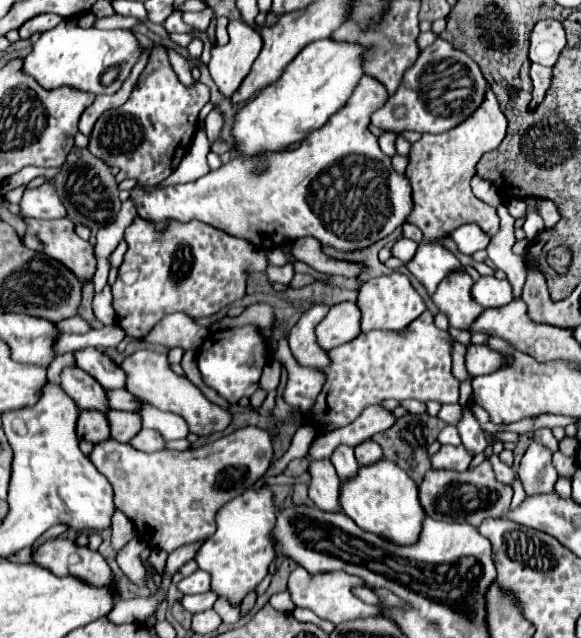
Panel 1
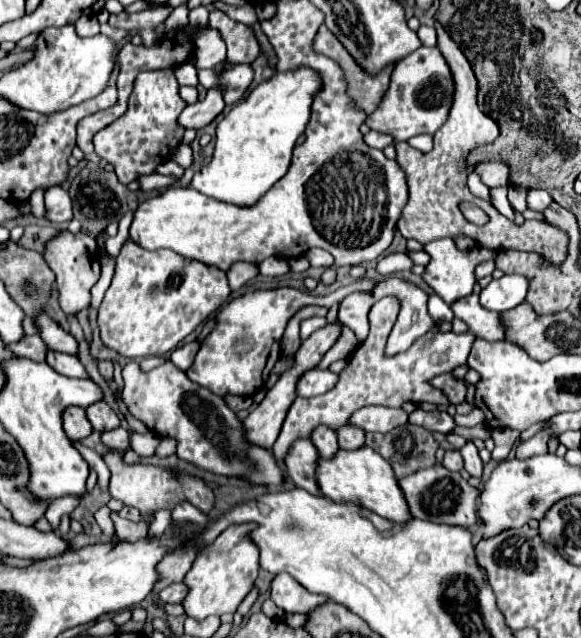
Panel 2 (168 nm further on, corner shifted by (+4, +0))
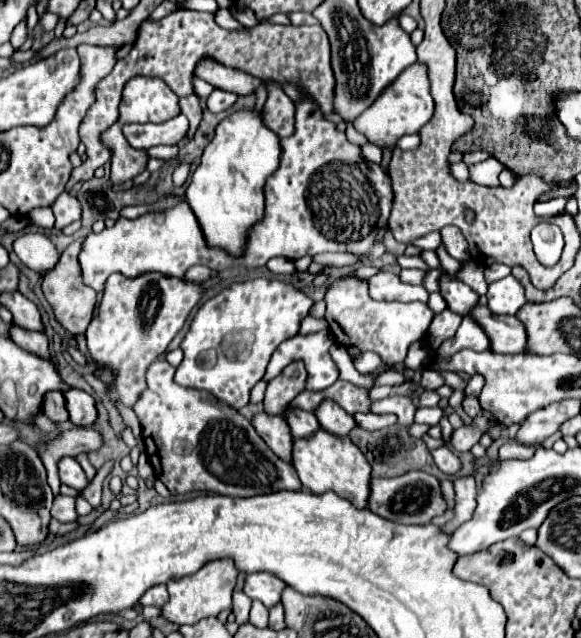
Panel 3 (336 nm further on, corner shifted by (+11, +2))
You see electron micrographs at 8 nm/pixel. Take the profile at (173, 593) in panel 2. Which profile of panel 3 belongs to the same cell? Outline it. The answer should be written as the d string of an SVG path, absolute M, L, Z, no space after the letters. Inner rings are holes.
M153 586L153 588L149 588L143 594L143 598L139 602L143 606L157 606L157 608L161 608L165 604L165 600L167 600L167 588L165 586Z

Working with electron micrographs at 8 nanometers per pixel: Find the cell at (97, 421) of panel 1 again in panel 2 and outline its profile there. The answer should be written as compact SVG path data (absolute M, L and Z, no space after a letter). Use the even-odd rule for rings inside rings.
M66 408L64 410L64 432L70 440L84 440L92 434L92 424L88 422L84 408Z

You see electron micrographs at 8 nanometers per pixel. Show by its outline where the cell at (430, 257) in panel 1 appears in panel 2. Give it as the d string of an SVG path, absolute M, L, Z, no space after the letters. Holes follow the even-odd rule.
M440 238L426 244L424 250L430 254L430 262L422 274L424 282L448 304L472 292L476 282L474 268L478 260L478 248L462 252L456 248L452 238Z

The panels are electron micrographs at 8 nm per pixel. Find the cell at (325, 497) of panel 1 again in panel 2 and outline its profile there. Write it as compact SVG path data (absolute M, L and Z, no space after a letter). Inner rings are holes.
M296 440L290 454L286 456L288 476L298 488L304 488L312 494L320 494L320 486L316 486L318 462L320 462L318 450L310 440Z

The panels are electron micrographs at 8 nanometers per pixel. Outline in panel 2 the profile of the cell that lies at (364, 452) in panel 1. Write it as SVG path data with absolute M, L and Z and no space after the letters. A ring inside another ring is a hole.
M344 424L338 432L338 444L342 450L358 450L364 446L364 430Z

